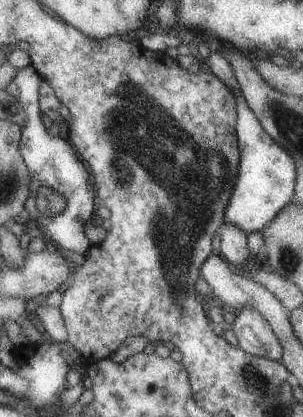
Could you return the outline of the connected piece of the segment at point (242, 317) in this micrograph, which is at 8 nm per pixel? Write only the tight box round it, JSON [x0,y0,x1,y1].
[232,305,283,361]

